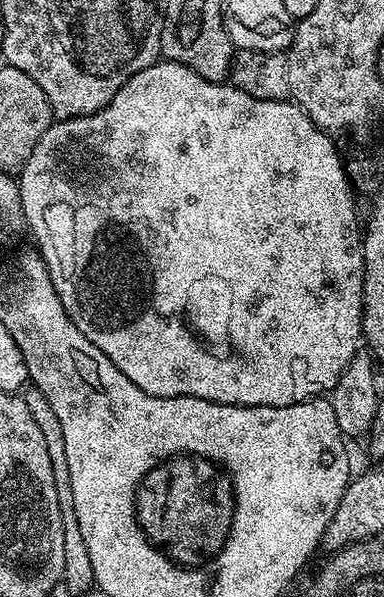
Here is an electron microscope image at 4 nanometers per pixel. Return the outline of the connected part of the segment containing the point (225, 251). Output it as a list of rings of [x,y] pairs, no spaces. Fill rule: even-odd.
[[[157,61],[153,67],[142,69],[142,73],[134,73],[134,77],[130,77],[130,81],[126,81],[126,85],[122,85],[122,89],[118,89],[118,93],[114,93],[114,97],[102,109],[98,109],[89,115],[79,115],[73,119],[53,122],[52,126],[46,129],[46,133],[42,133],[38,145],[34,145],[34,153],[30,153],[26,165],[18,173],[24,222],[30,225],[30,231],[32,227],[32,235],[36,238],[37,243],[35,243],[35,246],[42,258],[45,261],[56,259],[56,267],[54,263],[54,282],[57,293],[64,301],[65,309],[73,316],[79,317],[81,320],[84,318],[86,322],[92,323],[92,327],[85,326],[83,328],[84,336],[90,339],[94,345],[98,345],[98,349],[102,349],[102,353],[106,353],[106,357],[110,357],[110,361],[114,361],[114,365],[118,365],[118,369],[122,369],[122,373],[126,373],[126,377],[130,377],[130,381],[134,381],[134,385],[138,385],[138,389],[150,393],[154,397],[189,395],[215,403],[238,403],[241,405],[263,405],[265,407],[285,407],[295,403],[307,403],[332,390],[335,383],[339,381],[342,372],[347,369],[362,347],[362,320],[364,318],[362,215],[361,212],[360,215],[356,212],[358,199],[349,180],[345,160],[343,158],[340,160],[340,155],[336,152],[332,139],[333,136],[318,125],[314,125],[314,121],[310,121],[310,117],[303,109],[296,106],[295,102],[282,99],[275,99],[274,101],[255,99],[250,97],[250,93],[242,93],[242,89],[232,86],[231,82],[206,81],[202,77],[198,77],[198,73],[194,73],[194,69],[186,69],[186,65]],[[208,271],[228,271],[228,279],[252,279],[252,287],[233,287],[233,292],[236,294],[234,306],[240,307],[240,311],[248,311],[248,319],[264,319],[264,315],[268,315],[268,323],[252,323],[252,327],[248,327],[248,331],[240,331],[240,335],[248,335],[248,359],[221,360],[212,358],[212,356],[201,351],[196,343],[192,342],[192,339],[189,339],[188,333],[184,331],[183,323],[180,323],[180,311],[185,301],[185,288],[189,287],[193,278],[197,278],[201,273],[207,274]]]

